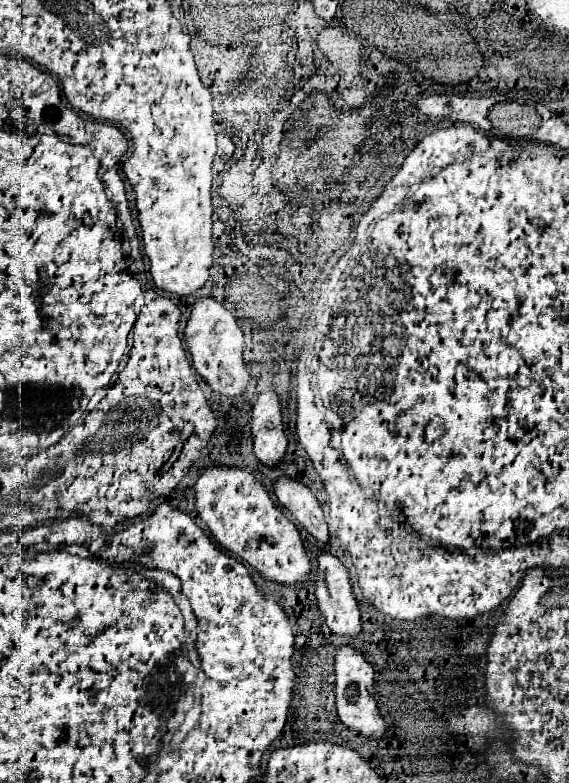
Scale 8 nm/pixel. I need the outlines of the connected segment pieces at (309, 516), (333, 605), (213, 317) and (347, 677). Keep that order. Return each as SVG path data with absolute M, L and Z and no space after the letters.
M281 478L275 482L277 500L291 512L291 516L321 544L329 544L329 530L323 518L321 504L313 496L313 492L299 482L289 478Z
M321 554L321 556L319 556L317 582L315 582L315 596L317 596L317 602L319 602L321 616L325 618L325 624L329 626L329 630L331 630L333 634L349 636L349 638L355 638L355 636L361 634L359 606L357 606L357 600L355 600L353 590L351 590L349 572L347 572L347 568L341 564L339 558L335 558L335 556L331 556L331 554Z
M199 298L191 308L191 316L185 328L185 342L189 346L197 374L211 386L213 392L227 398L243 396L251 380L251 372L243 360L243 332L225 306L213 298Z
M343 646L335 654L335 676L337 676L337 716L349 730L367 730L363 734L369 734L371 740L381 740L385 736L385 720L379 716L377 702L373 698L373 668L363 658L361 652L357 652L351 646Z

